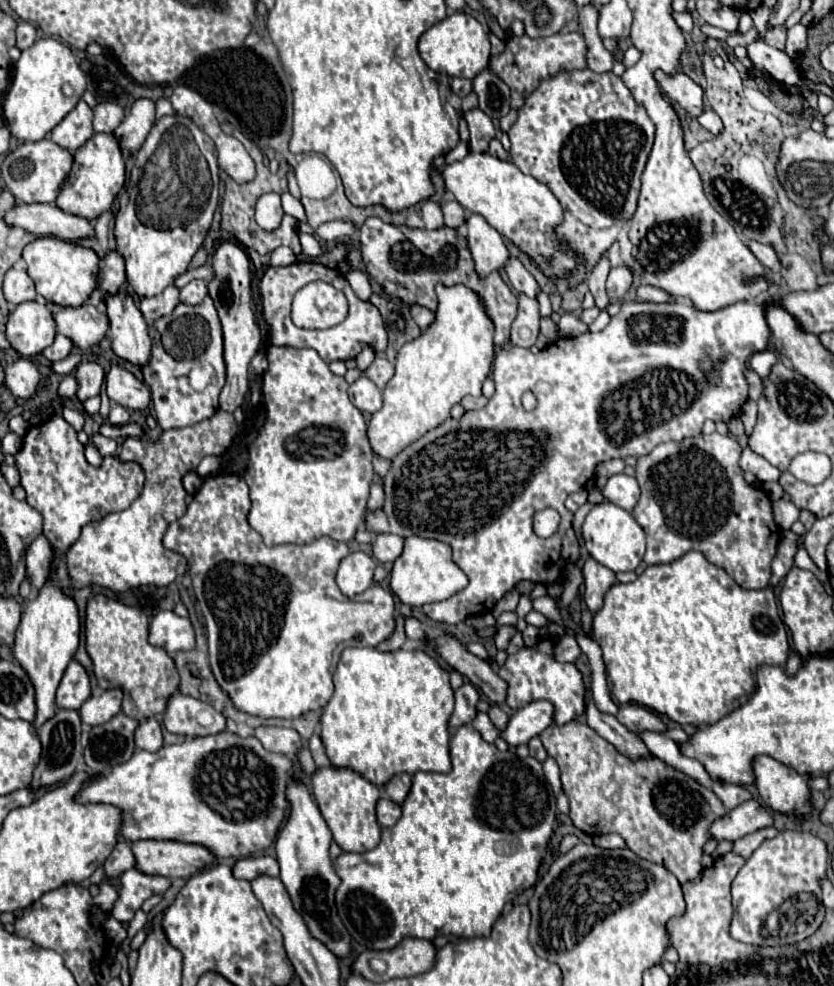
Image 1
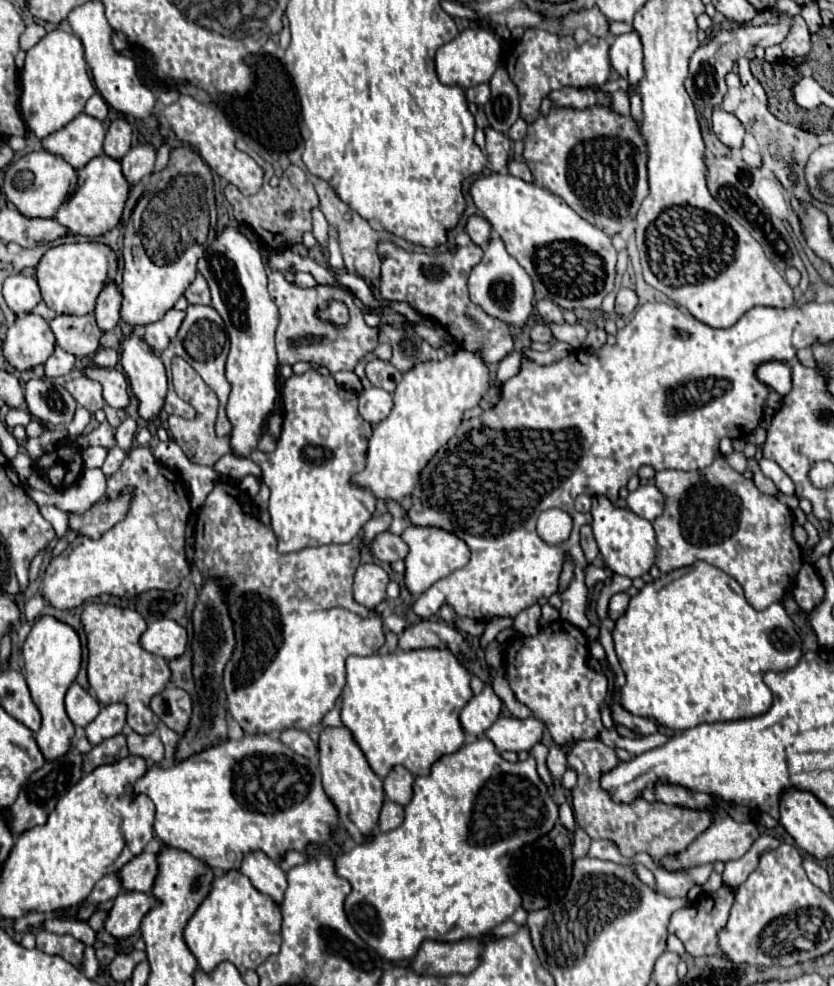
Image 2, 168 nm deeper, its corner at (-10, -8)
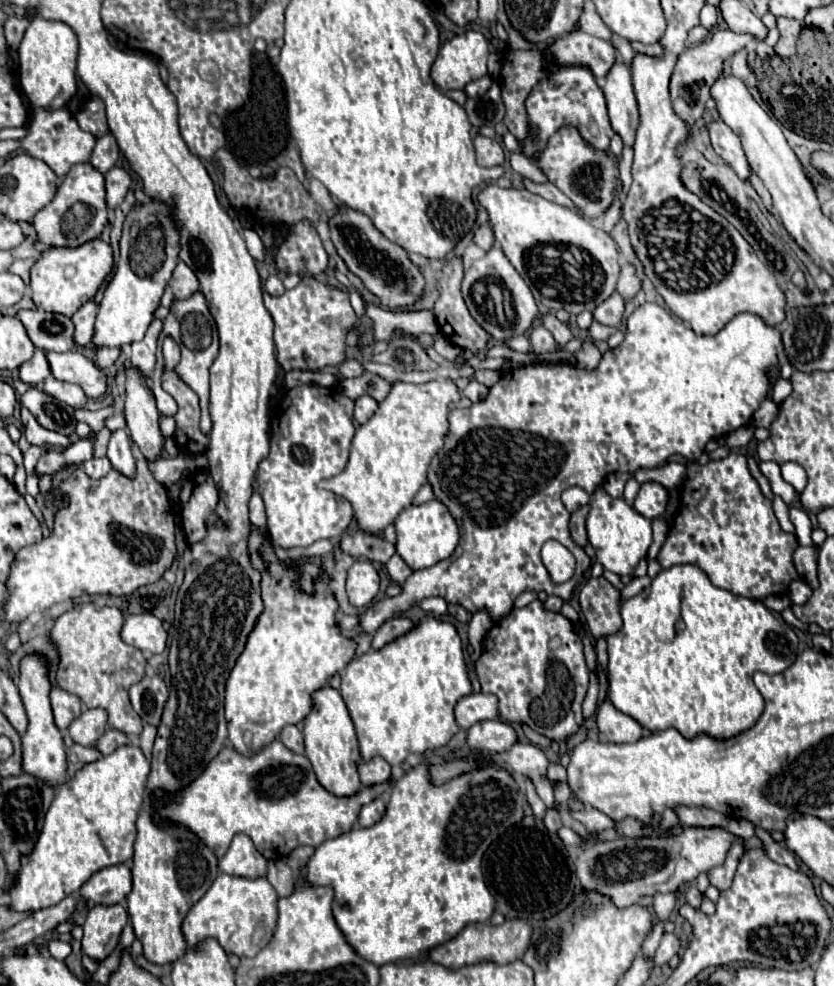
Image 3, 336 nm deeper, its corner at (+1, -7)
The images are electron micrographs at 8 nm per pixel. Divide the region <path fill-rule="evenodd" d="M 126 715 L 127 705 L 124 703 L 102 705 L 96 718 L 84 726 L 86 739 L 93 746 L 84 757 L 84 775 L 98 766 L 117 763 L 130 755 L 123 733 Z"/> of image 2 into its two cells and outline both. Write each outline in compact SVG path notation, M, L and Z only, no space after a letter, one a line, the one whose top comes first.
M111 703L102 705L96 718L84 726L86 739L92 746L123 733L126 727L127 705L124 703Z
M124 733L107 738L107 740L97 744L92 749L84 757L84 775L90 774L98 766L117 763L130 755Z

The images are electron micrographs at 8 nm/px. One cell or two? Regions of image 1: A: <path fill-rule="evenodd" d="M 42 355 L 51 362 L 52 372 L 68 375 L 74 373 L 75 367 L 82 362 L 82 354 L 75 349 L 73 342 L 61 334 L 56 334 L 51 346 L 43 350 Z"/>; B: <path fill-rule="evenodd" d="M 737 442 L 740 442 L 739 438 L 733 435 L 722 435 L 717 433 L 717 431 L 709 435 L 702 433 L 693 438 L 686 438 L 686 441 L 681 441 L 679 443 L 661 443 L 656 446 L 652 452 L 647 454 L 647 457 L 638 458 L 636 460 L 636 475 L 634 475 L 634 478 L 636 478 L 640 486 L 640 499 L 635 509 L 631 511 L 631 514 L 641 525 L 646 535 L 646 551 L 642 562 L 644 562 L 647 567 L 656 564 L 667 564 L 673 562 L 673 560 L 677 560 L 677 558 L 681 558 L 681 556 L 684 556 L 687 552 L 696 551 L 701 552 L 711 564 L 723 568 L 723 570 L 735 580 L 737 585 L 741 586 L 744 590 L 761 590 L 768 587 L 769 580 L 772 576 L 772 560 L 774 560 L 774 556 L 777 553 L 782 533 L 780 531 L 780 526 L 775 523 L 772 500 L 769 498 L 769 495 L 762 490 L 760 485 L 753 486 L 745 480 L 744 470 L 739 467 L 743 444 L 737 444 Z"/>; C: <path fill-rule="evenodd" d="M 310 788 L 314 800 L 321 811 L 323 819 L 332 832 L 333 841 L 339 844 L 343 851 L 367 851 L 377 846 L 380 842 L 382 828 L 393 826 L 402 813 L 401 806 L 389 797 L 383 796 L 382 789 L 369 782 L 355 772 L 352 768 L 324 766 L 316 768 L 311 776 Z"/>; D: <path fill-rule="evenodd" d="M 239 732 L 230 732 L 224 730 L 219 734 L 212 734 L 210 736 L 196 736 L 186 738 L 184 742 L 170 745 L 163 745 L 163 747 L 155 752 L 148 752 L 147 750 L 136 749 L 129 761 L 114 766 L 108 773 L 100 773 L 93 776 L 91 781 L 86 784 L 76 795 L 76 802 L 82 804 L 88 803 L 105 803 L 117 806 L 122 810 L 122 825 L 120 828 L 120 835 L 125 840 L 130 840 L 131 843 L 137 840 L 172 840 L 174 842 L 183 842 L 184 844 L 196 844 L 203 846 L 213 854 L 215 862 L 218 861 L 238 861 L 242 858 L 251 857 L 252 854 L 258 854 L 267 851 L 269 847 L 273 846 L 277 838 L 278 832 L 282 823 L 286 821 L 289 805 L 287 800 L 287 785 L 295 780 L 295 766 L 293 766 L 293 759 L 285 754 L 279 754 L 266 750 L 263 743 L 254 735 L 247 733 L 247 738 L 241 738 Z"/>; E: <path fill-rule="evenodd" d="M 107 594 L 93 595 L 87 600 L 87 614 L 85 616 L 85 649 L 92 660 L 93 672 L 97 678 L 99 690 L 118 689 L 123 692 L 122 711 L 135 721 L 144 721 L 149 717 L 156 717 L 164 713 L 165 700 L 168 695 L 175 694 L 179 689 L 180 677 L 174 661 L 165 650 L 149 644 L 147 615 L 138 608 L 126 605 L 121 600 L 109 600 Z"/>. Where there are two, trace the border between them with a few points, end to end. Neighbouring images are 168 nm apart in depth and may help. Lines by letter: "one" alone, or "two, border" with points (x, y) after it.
A: two, border (75, 349), (62, 359), (51, 363)
B: one
C: two, border (382, 795), (375, 805), (376, 821), (381, 828)
D: one
E: one

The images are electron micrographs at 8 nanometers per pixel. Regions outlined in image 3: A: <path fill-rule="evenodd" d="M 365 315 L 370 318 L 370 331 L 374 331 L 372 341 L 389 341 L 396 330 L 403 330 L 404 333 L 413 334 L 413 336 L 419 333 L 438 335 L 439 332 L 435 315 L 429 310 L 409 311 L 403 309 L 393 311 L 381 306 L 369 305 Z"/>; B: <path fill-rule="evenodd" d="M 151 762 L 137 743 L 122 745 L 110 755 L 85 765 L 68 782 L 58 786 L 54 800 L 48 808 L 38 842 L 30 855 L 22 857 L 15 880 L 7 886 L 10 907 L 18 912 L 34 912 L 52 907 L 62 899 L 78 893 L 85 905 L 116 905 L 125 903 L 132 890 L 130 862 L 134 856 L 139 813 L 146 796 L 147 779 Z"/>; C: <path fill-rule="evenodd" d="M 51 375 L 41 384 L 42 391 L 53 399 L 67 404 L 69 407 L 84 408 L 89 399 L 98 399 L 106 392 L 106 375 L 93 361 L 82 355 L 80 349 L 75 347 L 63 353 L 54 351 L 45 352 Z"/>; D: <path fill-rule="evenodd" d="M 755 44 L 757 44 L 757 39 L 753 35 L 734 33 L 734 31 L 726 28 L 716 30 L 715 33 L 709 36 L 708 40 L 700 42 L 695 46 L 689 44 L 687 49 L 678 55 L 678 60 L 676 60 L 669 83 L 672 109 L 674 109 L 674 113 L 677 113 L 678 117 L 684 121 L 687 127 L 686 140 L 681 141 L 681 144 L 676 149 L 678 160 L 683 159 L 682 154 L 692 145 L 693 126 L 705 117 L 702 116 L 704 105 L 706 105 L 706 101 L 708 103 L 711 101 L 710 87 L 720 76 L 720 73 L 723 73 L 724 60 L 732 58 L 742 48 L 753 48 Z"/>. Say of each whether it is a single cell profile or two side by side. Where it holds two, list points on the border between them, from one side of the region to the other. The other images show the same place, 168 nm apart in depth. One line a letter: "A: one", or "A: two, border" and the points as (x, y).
A: one
B: two, border (127, 864), (119, 862), (100, 868), (78, 892)
C: two, border (51, 375), (59, 380), (73, 382), (89, 398)
D: one

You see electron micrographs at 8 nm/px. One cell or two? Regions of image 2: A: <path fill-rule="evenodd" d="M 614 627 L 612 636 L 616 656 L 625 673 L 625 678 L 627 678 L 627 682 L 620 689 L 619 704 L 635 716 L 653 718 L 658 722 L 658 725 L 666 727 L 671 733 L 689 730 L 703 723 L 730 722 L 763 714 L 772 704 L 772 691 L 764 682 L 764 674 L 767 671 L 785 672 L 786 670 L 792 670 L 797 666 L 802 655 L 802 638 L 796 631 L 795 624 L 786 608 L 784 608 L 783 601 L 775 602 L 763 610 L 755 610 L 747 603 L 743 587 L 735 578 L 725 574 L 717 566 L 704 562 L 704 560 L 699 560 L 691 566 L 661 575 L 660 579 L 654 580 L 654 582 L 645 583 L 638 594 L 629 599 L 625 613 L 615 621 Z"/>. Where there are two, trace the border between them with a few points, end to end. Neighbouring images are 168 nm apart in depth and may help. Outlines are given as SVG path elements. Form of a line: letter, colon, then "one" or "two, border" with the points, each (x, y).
A: one

